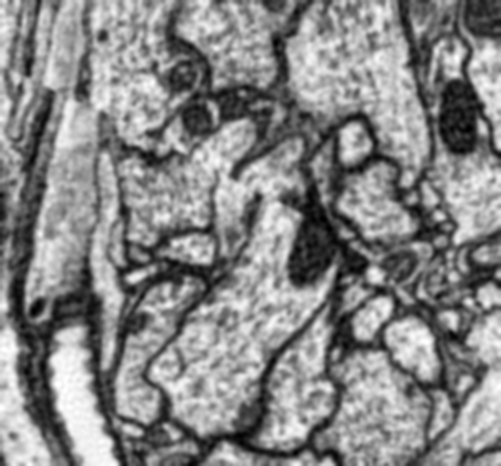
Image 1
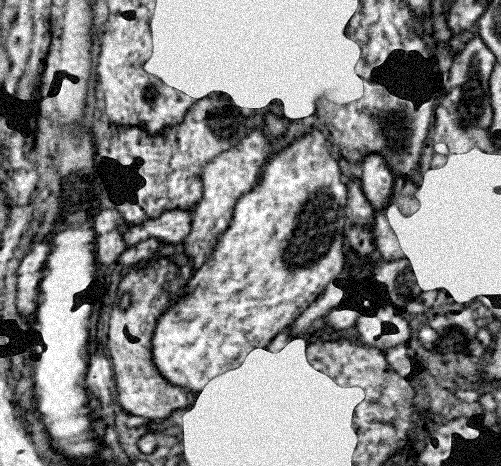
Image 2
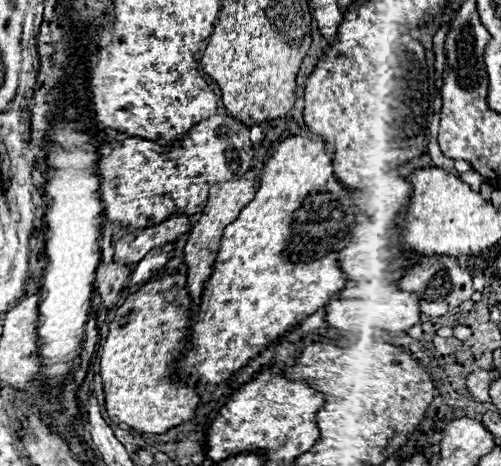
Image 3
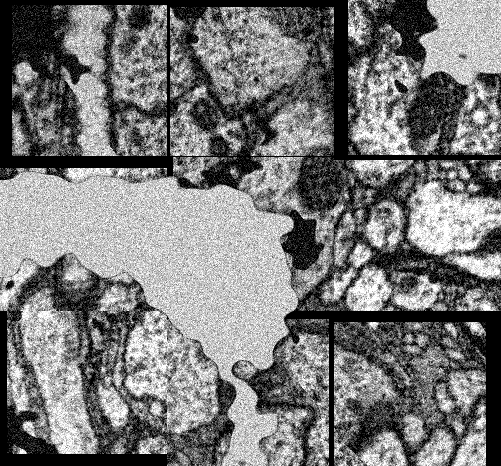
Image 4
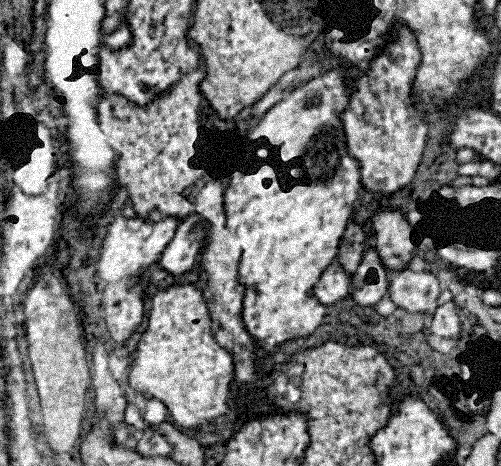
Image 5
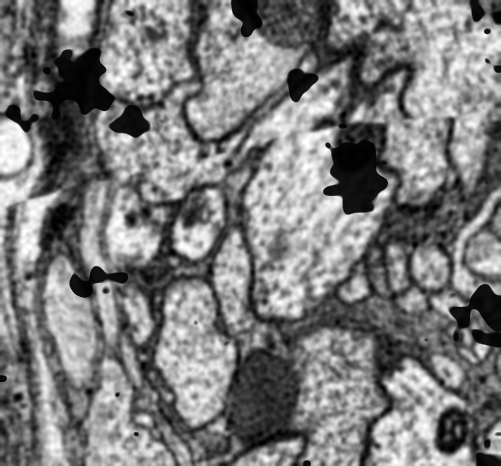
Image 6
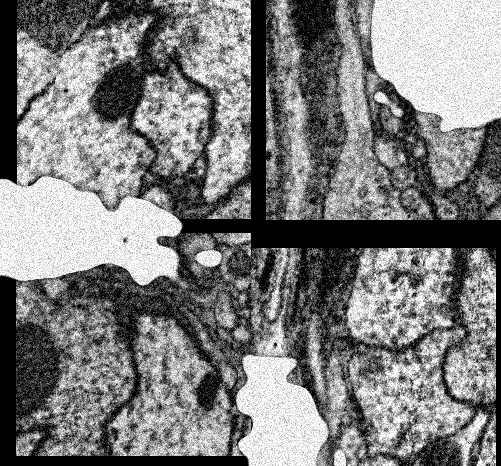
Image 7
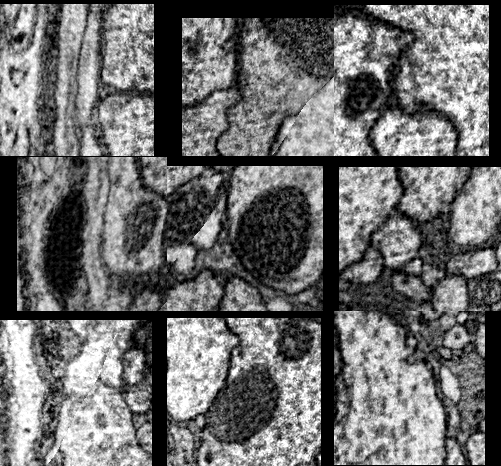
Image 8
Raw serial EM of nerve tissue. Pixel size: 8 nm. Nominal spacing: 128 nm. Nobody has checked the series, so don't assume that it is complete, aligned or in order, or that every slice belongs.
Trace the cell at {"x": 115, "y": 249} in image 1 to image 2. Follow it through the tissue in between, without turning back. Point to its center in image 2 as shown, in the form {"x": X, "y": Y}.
{"x": 109, "y": 246}

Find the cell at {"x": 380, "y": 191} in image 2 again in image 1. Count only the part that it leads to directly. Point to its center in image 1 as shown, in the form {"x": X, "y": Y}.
{"x": 355, "y": 144}

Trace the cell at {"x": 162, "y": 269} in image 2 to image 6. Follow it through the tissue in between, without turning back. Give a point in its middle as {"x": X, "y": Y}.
{"x": 198, "y": 363}

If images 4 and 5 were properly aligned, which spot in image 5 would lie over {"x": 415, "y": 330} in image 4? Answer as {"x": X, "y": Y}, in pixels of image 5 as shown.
{"x": 431, "y": 320}

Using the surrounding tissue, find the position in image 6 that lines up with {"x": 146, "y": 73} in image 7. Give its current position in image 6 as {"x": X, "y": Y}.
{"x": 365, "y": 105}

